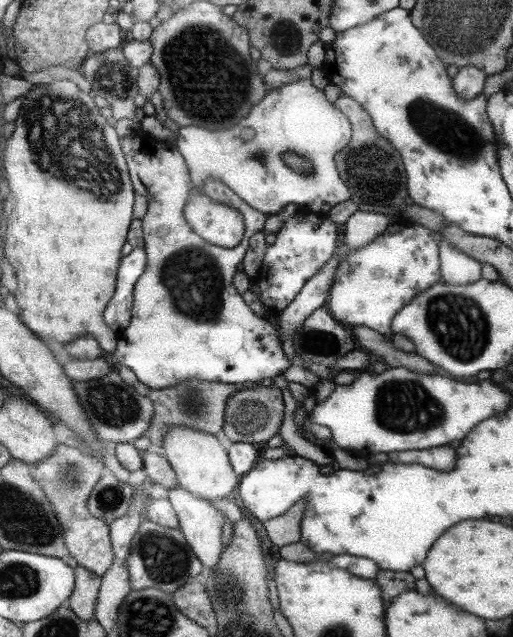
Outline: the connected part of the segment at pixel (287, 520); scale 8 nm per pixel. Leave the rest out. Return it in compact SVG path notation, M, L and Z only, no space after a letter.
M292 505L284 514L261 522L272 545L281 547L300 540L300 519L304 505Z

